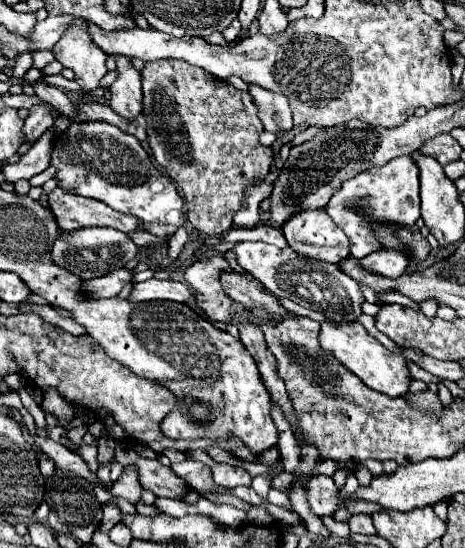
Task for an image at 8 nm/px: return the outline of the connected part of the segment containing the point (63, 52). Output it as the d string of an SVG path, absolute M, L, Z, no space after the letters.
M77 18L65 36L55 44L53 54L65 68L75 72L75 82L83 92L97 90L107 74L107 54L91 40L81 18Z

